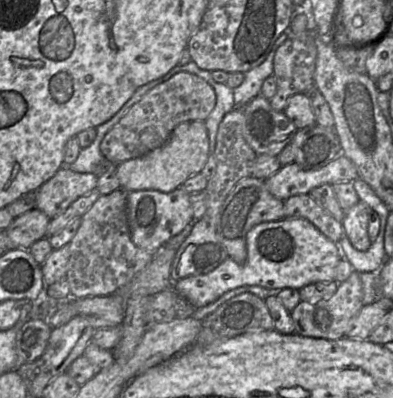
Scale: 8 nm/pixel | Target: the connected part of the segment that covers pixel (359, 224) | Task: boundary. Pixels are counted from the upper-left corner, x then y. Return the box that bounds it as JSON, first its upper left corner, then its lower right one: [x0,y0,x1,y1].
[342,201,372,251]

